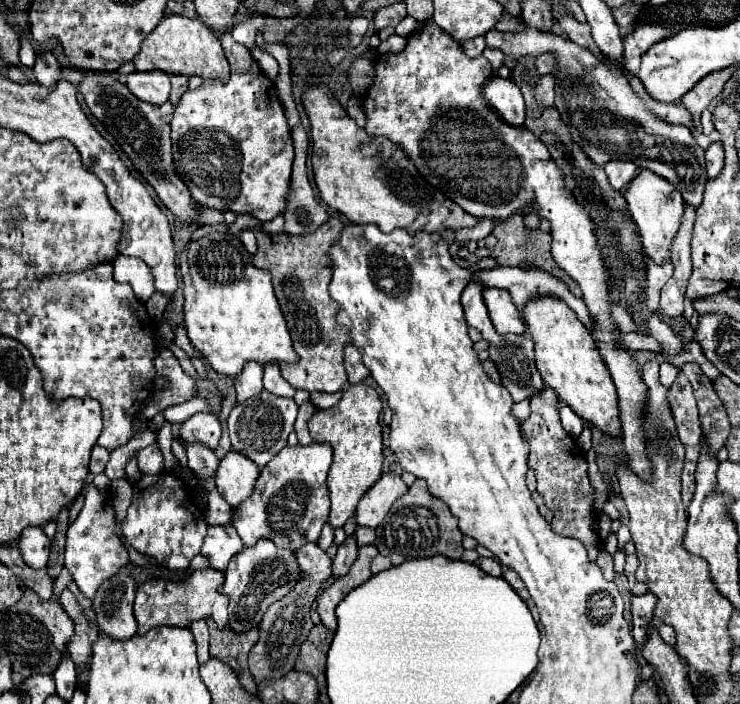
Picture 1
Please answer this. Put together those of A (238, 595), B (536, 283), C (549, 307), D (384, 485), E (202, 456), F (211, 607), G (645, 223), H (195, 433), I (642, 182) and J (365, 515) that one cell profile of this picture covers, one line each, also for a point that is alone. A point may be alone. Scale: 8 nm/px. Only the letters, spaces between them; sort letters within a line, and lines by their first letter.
A
B
C
D J
E
F
G I
H

